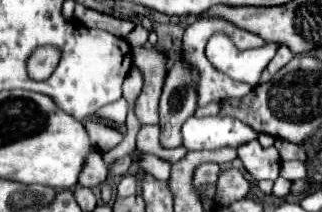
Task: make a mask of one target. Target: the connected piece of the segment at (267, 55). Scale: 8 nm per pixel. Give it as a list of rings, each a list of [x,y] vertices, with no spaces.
[[[215,32],[207,42],[207,58],[217,70],[239,82],[253,82],[259,86],[265,66],[277,52],[277,44],[265,44],[263,48],[239,50],[225,32]]]

